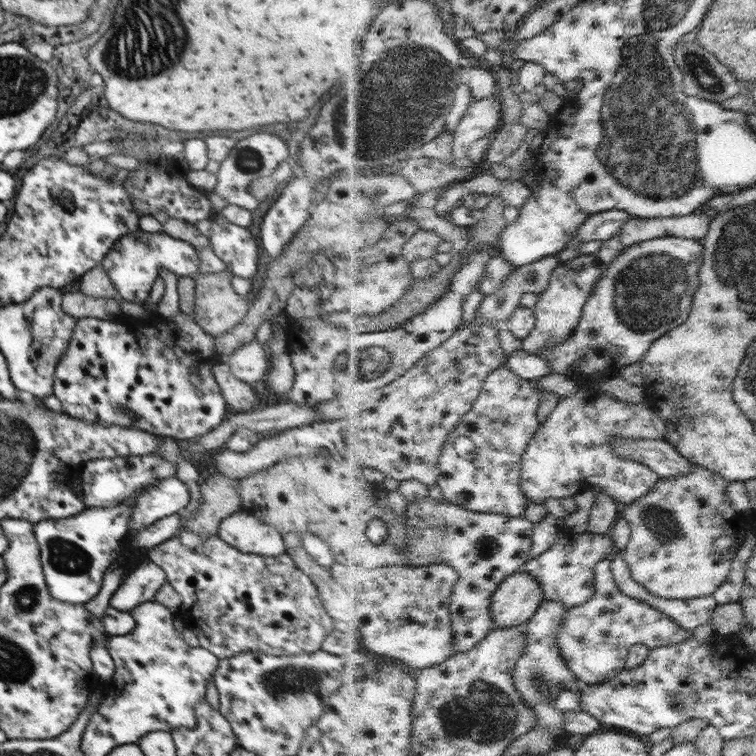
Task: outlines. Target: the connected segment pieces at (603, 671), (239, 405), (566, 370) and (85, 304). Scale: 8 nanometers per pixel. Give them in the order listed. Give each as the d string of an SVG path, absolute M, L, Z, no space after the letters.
M611 558L597 565L597 586L597 594L592 600L566 613L560 629L562 656L582 682L597 685L618 677L628 666L630 649L636 644L650 645L652 650L695 638L692 630L678 624L666 612L625 593L614 577Z
M220 361L212 367L212 374L220 386L221 393L233 412L252 412L256 404L256 392L250 383L238 380L226 361Z
M664 238L636 244L618 258L598 282L592 299L586 305L582 322L574 329L570 339L556 347L542 349L541 355L548 358L554 373L565 374L568 378L581 382L587 375L596 376L605 372L605 366L610 364L603 363L603 360L609 357L621 371L626 366L643 362L658 339L690 319L694 308L694 295L698 294L698 289L702 286L700 269L704 263L705 245L702 239Z
M80 291L63 294L62 310L76 319L117 320L119 314L128 315L119 310L116 301L102 297L86 296Z

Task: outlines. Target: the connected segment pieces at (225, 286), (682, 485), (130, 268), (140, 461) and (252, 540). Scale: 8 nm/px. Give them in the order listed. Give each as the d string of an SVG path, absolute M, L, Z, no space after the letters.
M226 270L219 273L200 274L200 276L195 278L193 319L202 327L206 334L210 334L213 337L224 334L236 327L237 324L240 324L250 308L246 296L240 296L232 288L232 277L231 271Z
M694 463L694 469L688 473L688 475L680 475L678 477L670 477L660 479L658 485L650 492L650 495L644 496L641 500L638 500L628 507L623 512L623 517L628 518L632 522L633 535L630 544L623 551L626 561L630 569L633 570L633 575L636 580L646 585L652 593L664 597L667 599L693 599L700 597L707 597L714 595L721 586L730 578L733 572L733 565L737 560L740 548L744 546L746 542L746 530L742 528L742 522L740 522L740 511L736 509L733 500L729 496L729 491L732 482L728 477L718 473L716 471L710 471L710 468L702 466L698 463Z
M142 229L128 232L108 251L100 267L110 276L114 288L119 292L119 298L130 302L144 303L150 296L152 285L158 272L164 268L177 277L190 277L198 271L198 249L184 240L177 240L166 233L146 232Z
M155 455L126 456L116 458L95 459L85 464L80 478L83 481L83 504L90 507L112 507L128 499L136 490L161 480L165 476L174 475L174 470L166 461Z
M244 512L221 520L217 535L243 553L276 557L287 550L282 534L273 526Z

